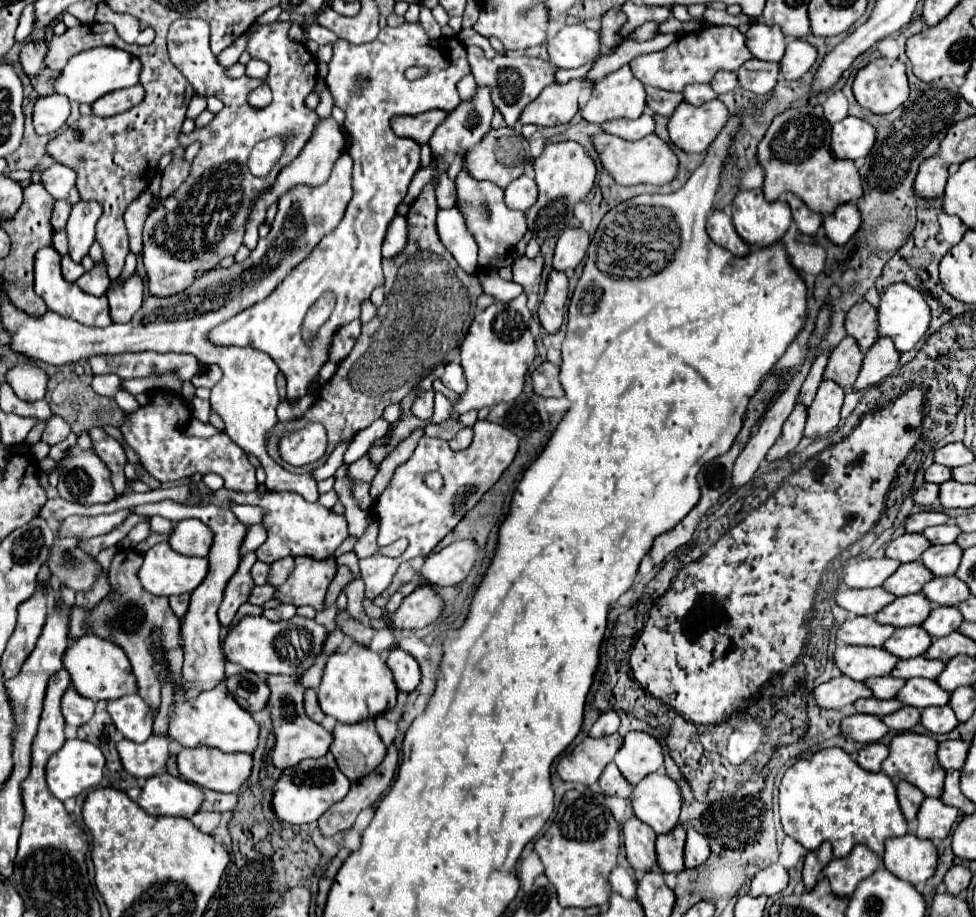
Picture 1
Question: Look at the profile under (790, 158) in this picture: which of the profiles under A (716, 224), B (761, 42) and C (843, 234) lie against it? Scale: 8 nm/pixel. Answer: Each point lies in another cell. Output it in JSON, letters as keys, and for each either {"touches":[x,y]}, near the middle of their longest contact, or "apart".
{"A":"apart","B":"apart","C":{"touches":[839,206]}}

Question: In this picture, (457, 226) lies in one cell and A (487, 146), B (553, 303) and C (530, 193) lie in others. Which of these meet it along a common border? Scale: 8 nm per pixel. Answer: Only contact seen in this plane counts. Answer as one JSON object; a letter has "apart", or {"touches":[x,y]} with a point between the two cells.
{"A":"apart","B":"apart","C":"apart"}

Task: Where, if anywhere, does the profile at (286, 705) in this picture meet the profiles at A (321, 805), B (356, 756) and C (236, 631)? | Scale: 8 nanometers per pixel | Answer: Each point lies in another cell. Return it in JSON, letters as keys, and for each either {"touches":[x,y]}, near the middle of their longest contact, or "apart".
{"A":{"touches":[304,758]},"B":{"touches":[331,742]},"C":{"touches":[283,674]}}

